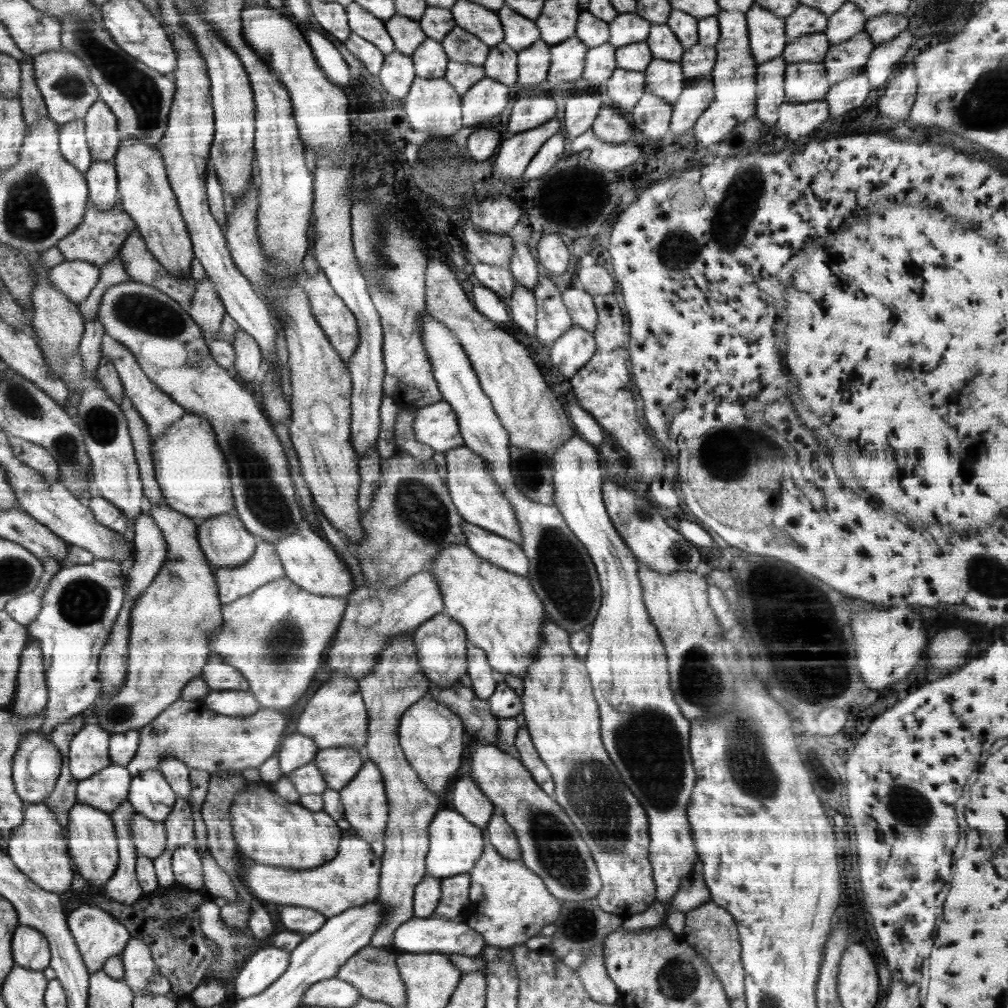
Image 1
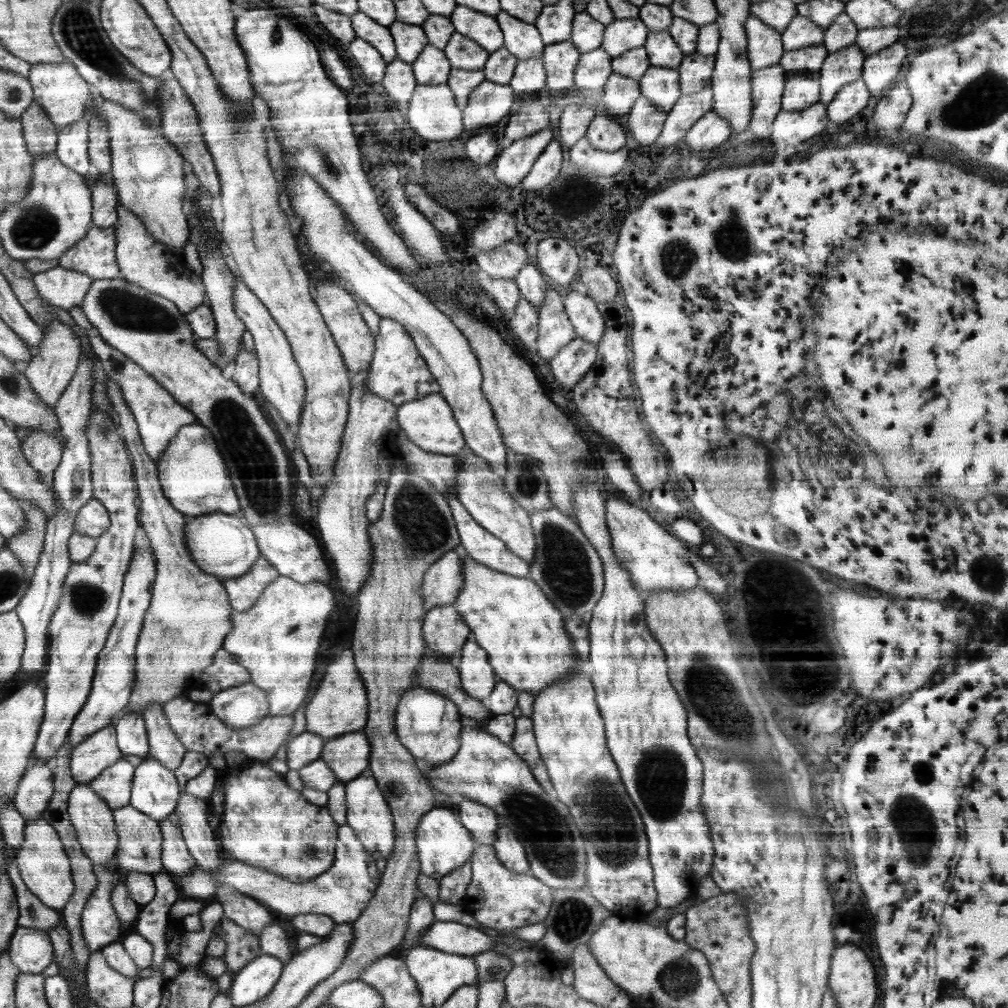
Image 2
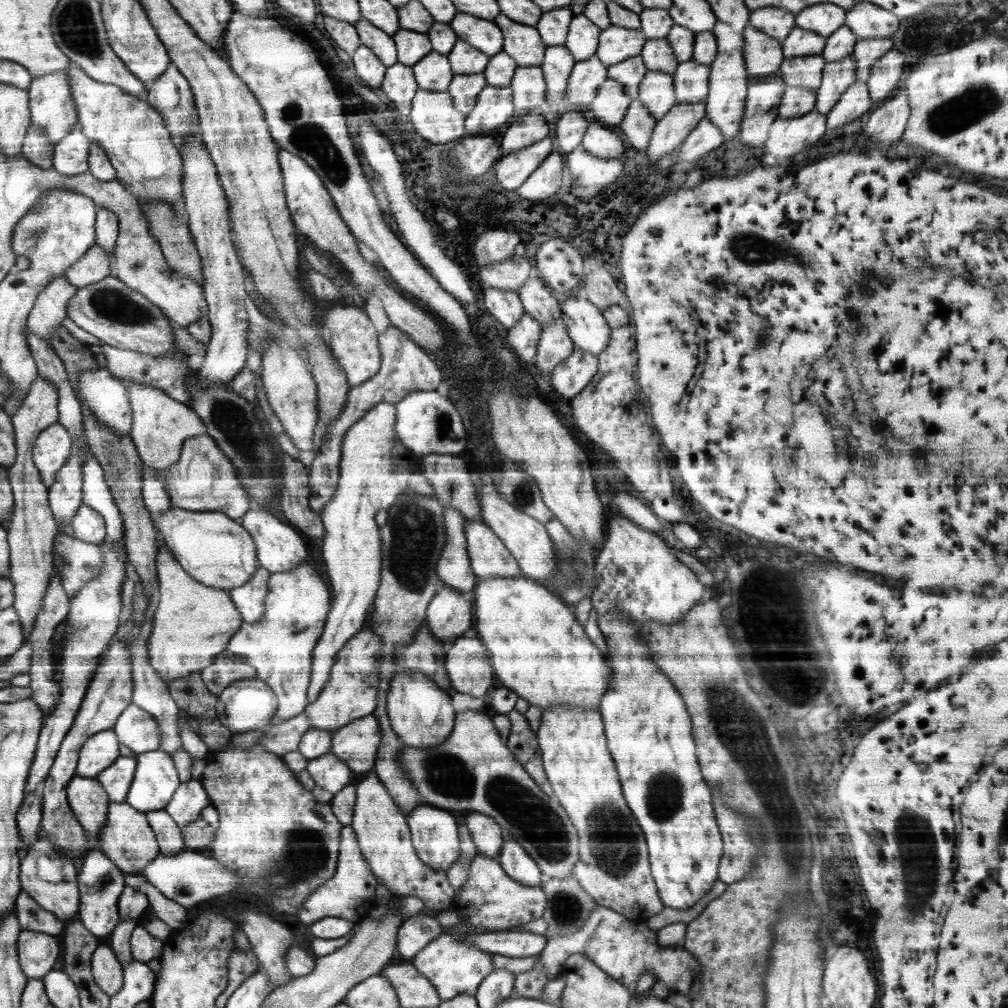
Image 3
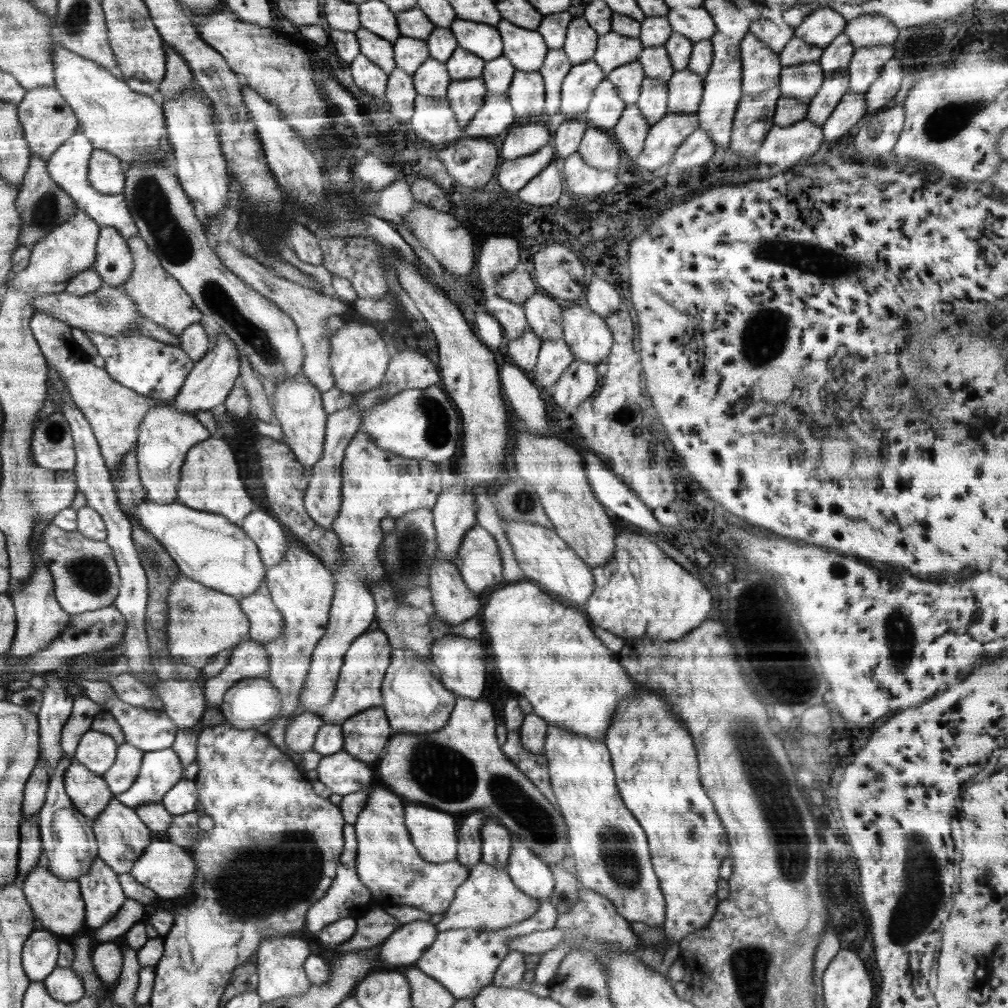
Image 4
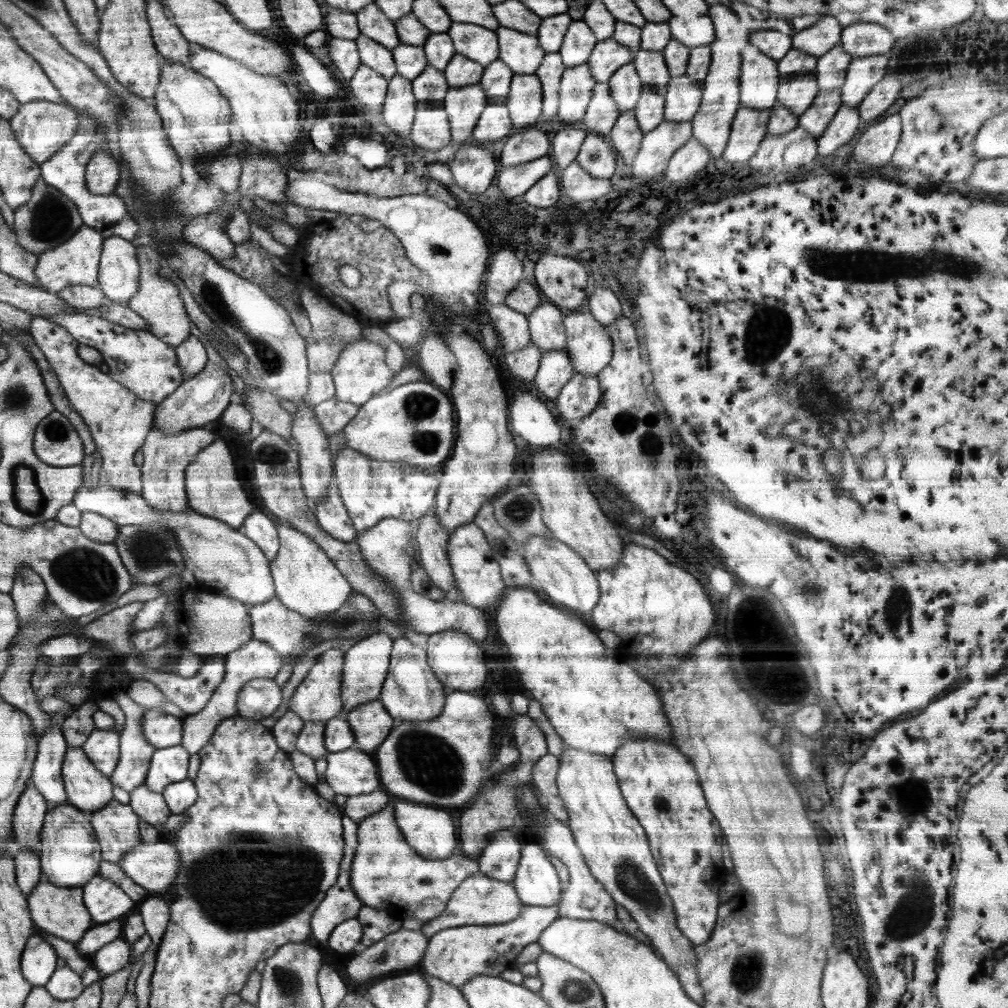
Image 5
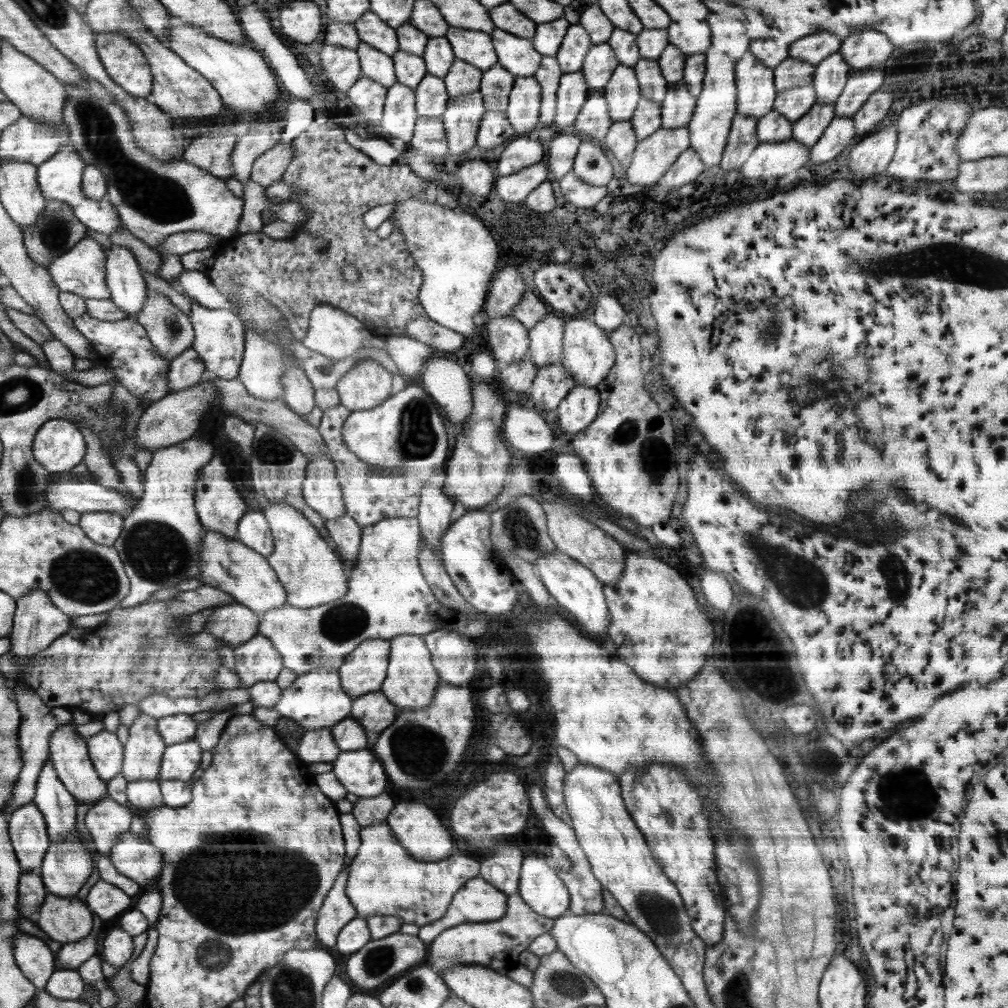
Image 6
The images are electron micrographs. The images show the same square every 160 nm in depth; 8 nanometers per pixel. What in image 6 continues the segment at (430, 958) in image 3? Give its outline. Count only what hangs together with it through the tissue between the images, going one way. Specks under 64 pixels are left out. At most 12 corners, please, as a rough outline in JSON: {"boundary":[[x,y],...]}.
{"boundary":[[517,893],[502,918],[452,926],[429,943],[438,974],[481,965],[506,975],[554,919]]}

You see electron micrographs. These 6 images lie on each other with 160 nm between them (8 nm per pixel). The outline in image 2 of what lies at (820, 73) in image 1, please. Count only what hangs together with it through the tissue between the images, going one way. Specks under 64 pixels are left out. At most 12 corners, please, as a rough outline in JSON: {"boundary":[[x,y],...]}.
{"boundary":[[816,74],[786,77],[782,110],[799,111],[820,100]]}

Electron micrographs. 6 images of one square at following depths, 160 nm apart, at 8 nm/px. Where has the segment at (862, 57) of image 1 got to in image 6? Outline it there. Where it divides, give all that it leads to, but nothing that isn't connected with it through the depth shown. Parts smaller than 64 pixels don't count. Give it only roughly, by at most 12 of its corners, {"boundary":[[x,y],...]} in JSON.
{"boundary":[[815,101],[793,122],[791,139],[810,150],[834,117],[835,103]]}

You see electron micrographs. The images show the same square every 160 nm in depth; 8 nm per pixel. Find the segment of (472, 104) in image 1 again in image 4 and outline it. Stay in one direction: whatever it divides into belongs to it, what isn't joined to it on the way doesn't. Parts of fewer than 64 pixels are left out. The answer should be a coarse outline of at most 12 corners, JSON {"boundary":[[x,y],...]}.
{"boundary":[[487,92],[462,138],[497,136],[516,116],[507,93]]}

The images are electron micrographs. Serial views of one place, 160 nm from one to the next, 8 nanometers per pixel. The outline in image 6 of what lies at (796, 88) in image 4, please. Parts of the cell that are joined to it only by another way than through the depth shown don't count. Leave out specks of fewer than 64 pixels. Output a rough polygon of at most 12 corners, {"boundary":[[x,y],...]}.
{"boundary":[[812,83],[777,93],[773,109],[789,121],[817,100]]}

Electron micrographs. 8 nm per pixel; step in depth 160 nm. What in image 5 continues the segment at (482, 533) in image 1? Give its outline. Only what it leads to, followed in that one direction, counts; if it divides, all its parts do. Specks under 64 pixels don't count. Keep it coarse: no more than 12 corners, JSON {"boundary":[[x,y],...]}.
{"boundary":[[481,528],[449,537],[462,601],[499,606],[509,587]]}

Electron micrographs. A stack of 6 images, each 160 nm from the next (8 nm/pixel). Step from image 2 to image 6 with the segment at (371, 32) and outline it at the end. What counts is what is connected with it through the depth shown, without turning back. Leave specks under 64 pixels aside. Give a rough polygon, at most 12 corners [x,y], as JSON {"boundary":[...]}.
{"boundary":[[360,41],[361,74],[388,88],[396,81],[391,56]]}

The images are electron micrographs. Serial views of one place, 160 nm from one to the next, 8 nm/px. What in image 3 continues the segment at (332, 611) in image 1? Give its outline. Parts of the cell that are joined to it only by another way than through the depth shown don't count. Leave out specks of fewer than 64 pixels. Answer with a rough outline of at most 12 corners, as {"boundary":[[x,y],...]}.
{"boundary":[[306,563],[271,573],[264,620],[228,650],[248,659],[278,706],[308,703],[330,590]]}

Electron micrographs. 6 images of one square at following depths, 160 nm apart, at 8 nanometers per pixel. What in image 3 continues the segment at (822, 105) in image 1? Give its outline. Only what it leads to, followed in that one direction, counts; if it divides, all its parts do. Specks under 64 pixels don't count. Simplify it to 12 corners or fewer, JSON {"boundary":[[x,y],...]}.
{"boundary":[[814,110],[770,125],[766,154],[790,158],[827,129]]}

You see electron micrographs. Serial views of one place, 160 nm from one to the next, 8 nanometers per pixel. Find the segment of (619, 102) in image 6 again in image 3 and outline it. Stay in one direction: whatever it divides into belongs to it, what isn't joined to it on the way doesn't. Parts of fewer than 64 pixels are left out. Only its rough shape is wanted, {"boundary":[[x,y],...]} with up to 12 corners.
{"boundary":[[640,55],[607,66],[610,79],[621,82],[634,99],[647,73]]}

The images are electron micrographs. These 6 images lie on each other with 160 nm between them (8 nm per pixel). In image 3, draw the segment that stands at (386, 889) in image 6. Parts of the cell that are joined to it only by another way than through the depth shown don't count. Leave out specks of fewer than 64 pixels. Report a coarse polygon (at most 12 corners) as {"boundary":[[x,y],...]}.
{"boundary":[[371,771],[351,828],[394,896],[450,908],[446,871],[424,865],[406,817]]}

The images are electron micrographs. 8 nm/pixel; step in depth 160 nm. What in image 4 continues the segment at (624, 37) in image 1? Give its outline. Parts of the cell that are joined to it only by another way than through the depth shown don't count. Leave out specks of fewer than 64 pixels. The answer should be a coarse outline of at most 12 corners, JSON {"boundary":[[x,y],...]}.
{"boundary":[[610,31],[599,35],[592,60],[608,76],[636,61],[639,38]]}

